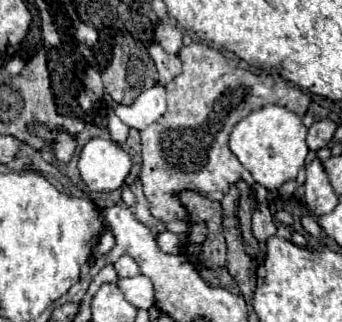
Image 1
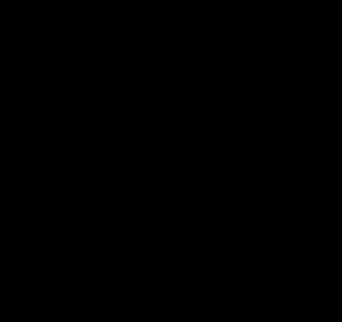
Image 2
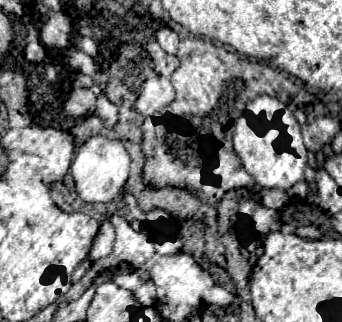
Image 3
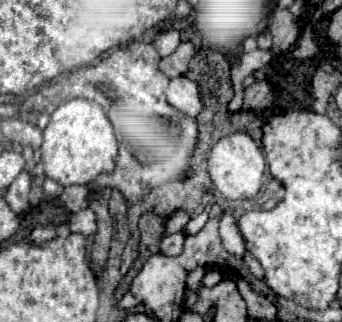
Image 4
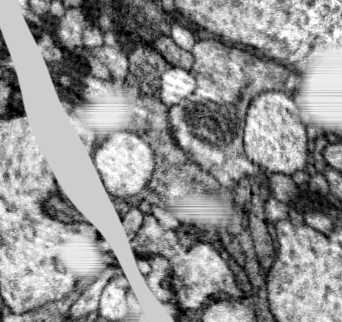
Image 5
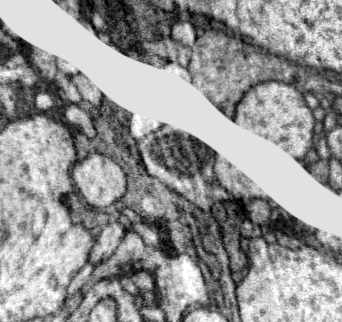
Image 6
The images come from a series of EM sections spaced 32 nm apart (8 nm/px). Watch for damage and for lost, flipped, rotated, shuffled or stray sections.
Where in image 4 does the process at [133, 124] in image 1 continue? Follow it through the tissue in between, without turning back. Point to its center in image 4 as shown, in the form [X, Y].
[182, 93]

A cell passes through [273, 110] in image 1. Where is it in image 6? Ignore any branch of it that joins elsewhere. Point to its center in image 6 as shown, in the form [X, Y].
[273, 127]

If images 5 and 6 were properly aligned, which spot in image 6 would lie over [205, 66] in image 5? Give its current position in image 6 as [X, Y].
[202, 59]

